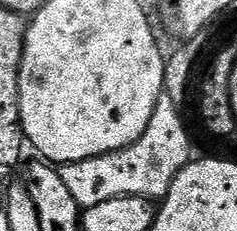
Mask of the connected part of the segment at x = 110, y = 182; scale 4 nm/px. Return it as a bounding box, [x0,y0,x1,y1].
[60,96,191,210]

